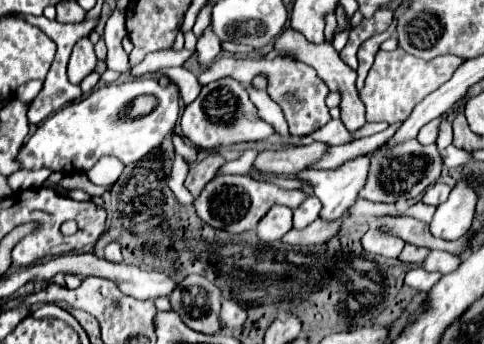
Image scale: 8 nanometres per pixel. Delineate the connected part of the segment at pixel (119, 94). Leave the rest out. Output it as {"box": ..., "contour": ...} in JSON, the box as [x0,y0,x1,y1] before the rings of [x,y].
{"box":[19,78,179,172],"contour":[[[143,78],[135,82],[125,84],[111,84],[97,88],[87,98],[81,98],[79,102],[73,102],[65,108],[61,108],[55,116],[45,120],[39,130],[29,138],[29,142],[21,148],[19,160],[23,162],[23,168],[27,170],[39,170],[49,168],[53,172],[87,172],[101,156],[113,154],[121,158],[123,164],[131,164],[147,156],[151,150],[159,148],[163,138],[173,132],[177,116],[179,116],[179,88],[175,82],[169,82],[167,86],[159,86],[155,78]]]}

